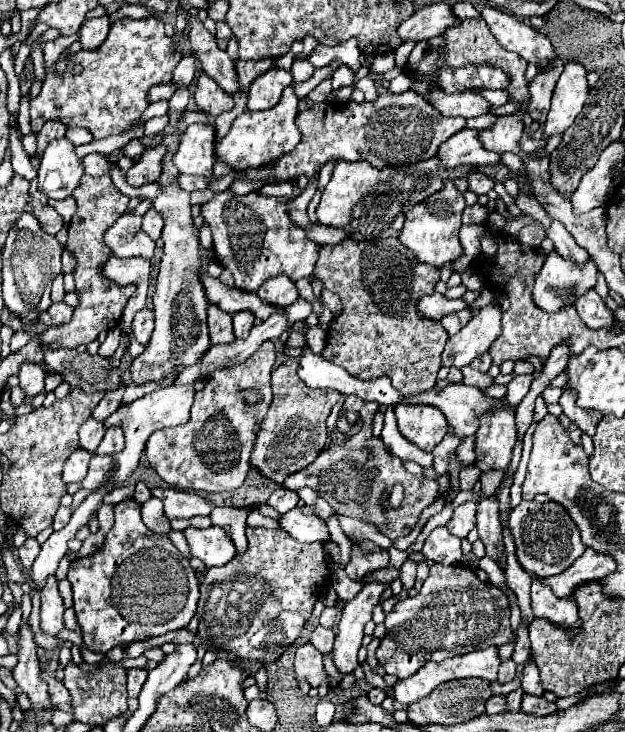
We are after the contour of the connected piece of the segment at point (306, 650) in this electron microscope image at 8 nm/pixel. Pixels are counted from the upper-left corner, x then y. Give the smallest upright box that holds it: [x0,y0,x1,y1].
[294,643,330,687]

